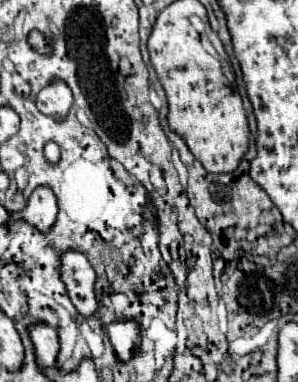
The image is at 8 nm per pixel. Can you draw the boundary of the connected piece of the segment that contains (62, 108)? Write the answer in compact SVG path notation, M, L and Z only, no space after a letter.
M54 78L44 88L44 114L54 118L66 118L70 106L72 106L72 92L68 84L60 78Z

